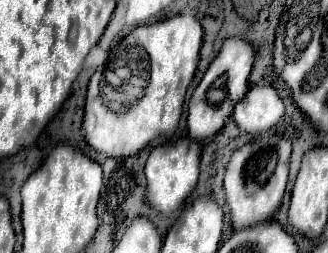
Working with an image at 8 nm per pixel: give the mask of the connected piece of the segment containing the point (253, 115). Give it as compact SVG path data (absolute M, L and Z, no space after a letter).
M250 87L246 97L234 107L234 121L242 133L262 133L284 115L284 103L272 87Z

